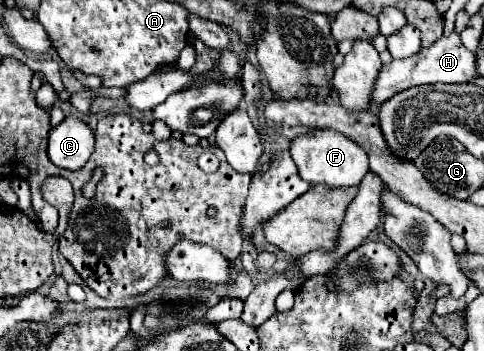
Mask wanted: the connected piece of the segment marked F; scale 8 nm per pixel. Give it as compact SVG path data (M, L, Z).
M315 129L313 135L297 137L291 141L291 157L299 169L299 175L309 185L325 185L329 189L335 187L355 187L361 183L365 173L369 171L365 151L353 141L349 141L345 135L333 131L333 129Z

